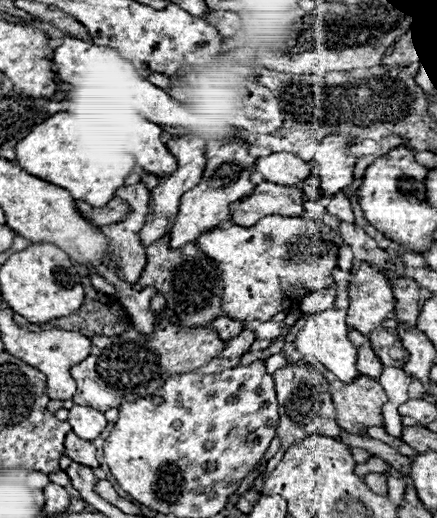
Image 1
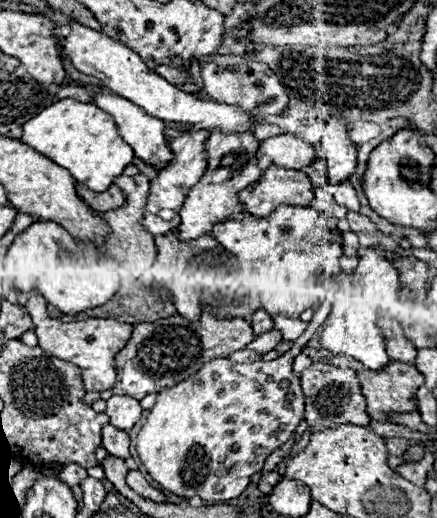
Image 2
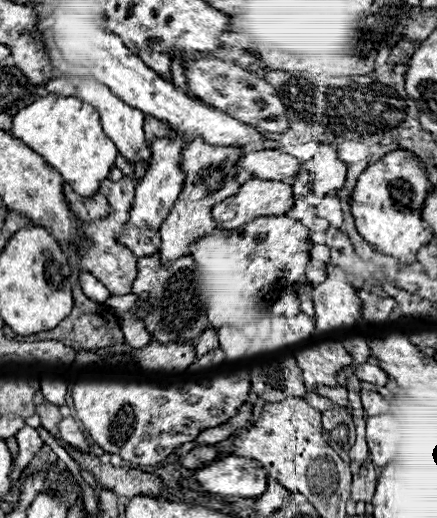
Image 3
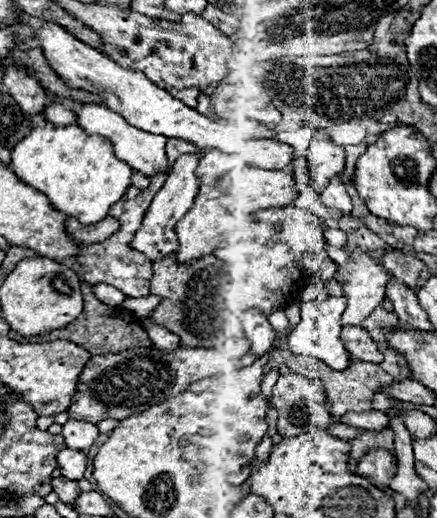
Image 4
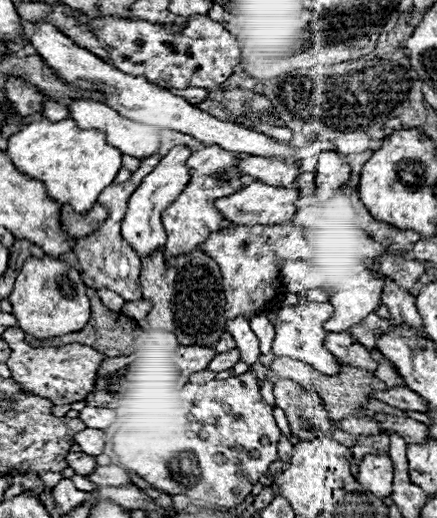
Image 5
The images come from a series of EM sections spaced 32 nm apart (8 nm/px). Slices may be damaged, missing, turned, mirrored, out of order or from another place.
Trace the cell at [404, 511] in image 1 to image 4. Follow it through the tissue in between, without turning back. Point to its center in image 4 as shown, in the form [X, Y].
[409, 517]

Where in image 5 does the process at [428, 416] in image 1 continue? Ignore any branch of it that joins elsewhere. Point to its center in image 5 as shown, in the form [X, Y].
[402, 397]

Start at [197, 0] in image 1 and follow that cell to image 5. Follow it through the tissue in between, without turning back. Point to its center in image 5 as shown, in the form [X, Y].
[184, 0]

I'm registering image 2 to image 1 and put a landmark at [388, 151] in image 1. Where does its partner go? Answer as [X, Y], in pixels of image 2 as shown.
[392, 136]

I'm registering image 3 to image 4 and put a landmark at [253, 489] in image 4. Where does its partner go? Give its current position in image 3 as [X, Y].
[237, 450]

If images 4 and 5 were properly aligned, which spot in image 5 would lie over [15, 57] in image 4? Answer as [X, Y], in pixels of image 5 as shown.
[13, 63]

